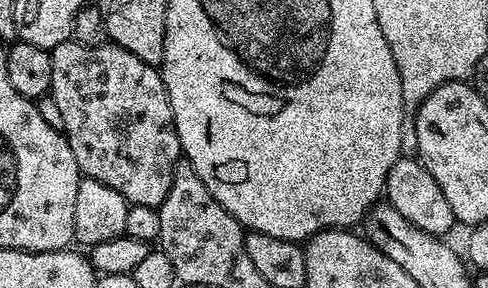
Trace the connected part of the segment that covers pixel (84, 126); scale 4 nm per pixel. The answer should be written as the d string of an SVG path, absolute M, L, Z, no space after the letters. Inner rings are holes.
M71 38L49 49L49 54L52 58L52 86L48 94L60 110L61 131L68 146L72 146L72 158L76 158L79 173L87 180L112 186L116 194L124 194L129 205L158 209L164 198L168 198L168 190L172 190L174 168L183 159L161 71L153 64L140 62L136 54L128 54L128 50L119 44L109 42L100 46L84 46Z

